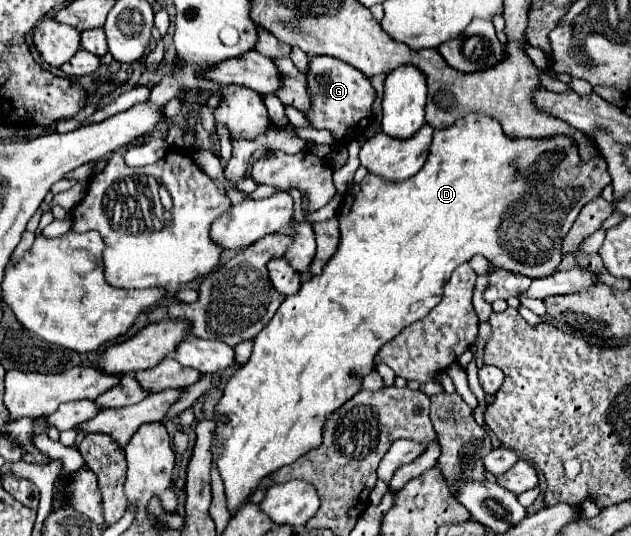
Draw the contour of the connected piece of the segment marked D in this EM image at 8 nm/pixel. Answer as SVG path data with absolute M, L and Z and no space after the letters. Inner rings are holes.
M469 113L469 115L461 117L459 121L455 121L455 125L433 131L433 141L429 145L427 161L415 177L401 181L401 183L385 183L383 179L369 173L359 185L353 185L353 189L359 189L359 191L347 191L343 207L339 209L337 219L339 219L341 237L339 237L339 249L335 251L335 257L331 257L331 261L327 261L327 265L323 267L323 273L319 277L309 277L301 285L299 293L285 297L285 301L277 309L275 317L253 339L253 353L251 353L249 363L233 373L233 377L227 381L225 393L217 405L217 413L223 413L229 417L229 423L217 425L215 445L213 445L213 455L217 457L217 467L219 467L221 479L225 483L225 495L227 495L229 509L231 511L237 509L249 497L251 489L255 489L257 483L265 475L281 469L283 465L295 463L301 455L305 455L307 451L321 445L321 431L323 431L325 417L333 409L339 409L343 405L343 401L349 401L361 389L359 377L355 377L353 373L357 373L357 375L371 373L373 357L377 355L377 351L387 341L391 341L395 335L399 335L403 331L403 327L419 321L421 317L425 317L431 311L431 307L435 307L439 303L439 299L443 295L443 285L449 281L455 267L469 261L473 255L481 253L489 263L493 263L495 267L501 267L505 271L511 271L511 273L521 273L531 279L551 275L555 271L555 267L561 263L561 241L567 235L567 231L571 229L571 225L575 223L579 211L583 209L583 205L587 205L589 201L599 197L609 183L611 183L611 175L607 173L605 159L601 155L595 155L591 161L583 161L579 157L579 149L577 149L575 141L571 141L571 137L555 135L555 137L545 137L545 139L511 139L503 133L501 125L495 119L481 115L481 113ZM519 155L525 155L525 167L517 165ZM541 155L551 155L551 173L549 175L539 175L535 171L535 163L539 161Z

